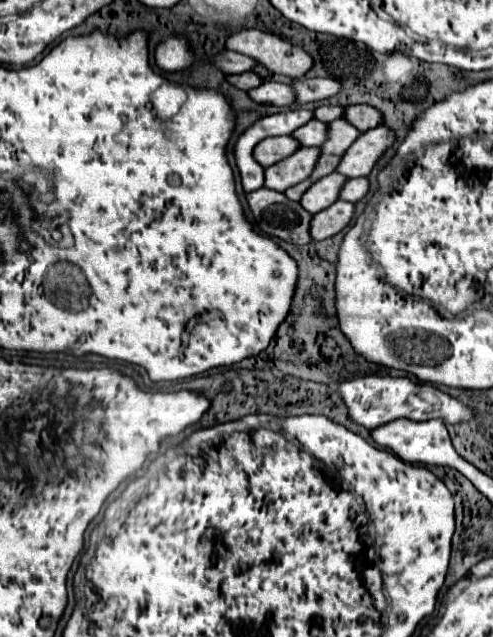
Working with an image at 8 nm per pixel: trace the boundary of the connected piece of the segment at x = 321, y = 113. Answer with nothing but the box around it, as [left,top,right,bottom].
[313,105,343,123]

